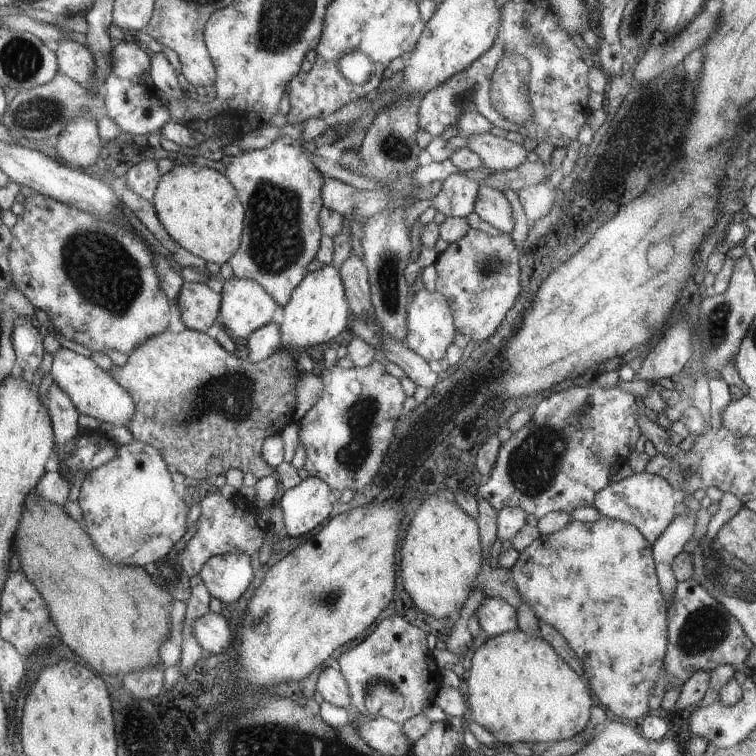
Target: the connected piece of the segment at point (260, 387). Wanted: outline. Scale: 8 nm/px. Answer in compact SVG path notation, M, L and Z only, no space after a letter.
M169 328L156 337L149 338L144 345L138 346L132 354L128 355L128 360L124 366L114 365L112 372L113 378L133 396L133 400L137 406L137 412L134 413L133 421L130 422L130 430L134 439L140 442L150 443L156 450L161 451L165 456L165 462L168 462L174 472L180 472L184 476L196 478L196 480L206 480L208 476L218 476L224 474L228 468L238 468L244 474L250 472L256 478L264 478L274 476L275 468L270 468L262 458L262 447L264 440L269 436L281 434L282 428L286 428L288 424L292 424L292 414L296 406L296 380L298 380L298 368L294 358L288 352L276 351L272 356L262 360L262 362L251 363L248 359L238 358L235 353L229 352L217 341L203 332L185 329L180 333L172 332Z

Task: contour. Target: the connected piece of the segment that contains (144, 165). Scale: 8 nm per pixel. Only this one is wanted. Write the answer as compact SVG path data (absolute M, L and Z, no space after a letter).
M142 160L131 166L124 176L125 184L144 200L152 202L156 186L160 184L161 175L158 163L153 160Z

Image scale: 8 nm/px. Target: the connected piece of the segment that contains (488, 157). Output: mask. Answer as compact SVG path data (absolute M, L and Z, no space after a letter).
M492 133L468 136L466 147L477 153L486 167L498 171L518 168L527 159L522 145Z

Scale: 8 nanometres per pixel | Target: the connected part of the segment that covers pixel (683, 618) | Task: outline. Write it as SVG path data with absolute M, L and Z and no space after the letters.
M696 578L678 582L676 588L674 588L674 600L672 600L672 604L666 602L666 606L670 606L668 614L669 645L666 646L665 654L667 690L684 684L698 670L710 673L711 670L722 664L730 665L734 672L743 671L748 673L744 668L746 668L748 650L752 648L752 639L745 633L745 629L738 622L738 619L734 618L734 615L730 614L729 610L726 610L701 583L698 583Z

